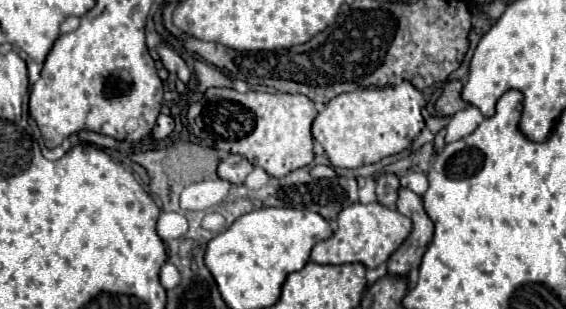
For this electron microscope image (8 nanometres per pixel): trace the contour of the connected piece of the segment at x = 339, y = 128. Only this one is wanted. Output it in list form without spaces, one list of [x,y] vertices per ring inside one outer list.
[[[411,82],[379,90],[363,88],[333,98],[315,118],[311,132],[315,142],[325,148],[335,168],[359,168],[409,148],[413,138],[425,128],[421,116],[425,104],[423,94]]]

